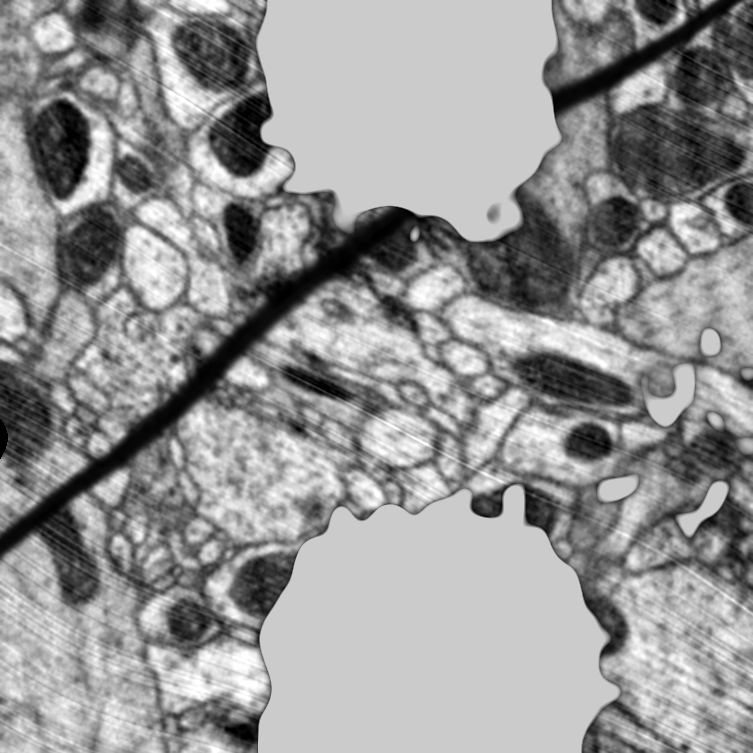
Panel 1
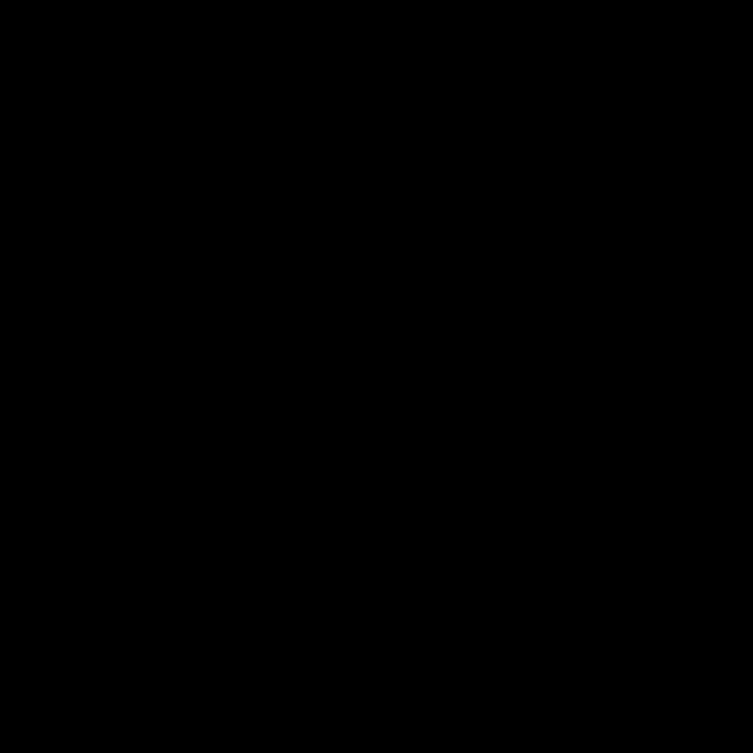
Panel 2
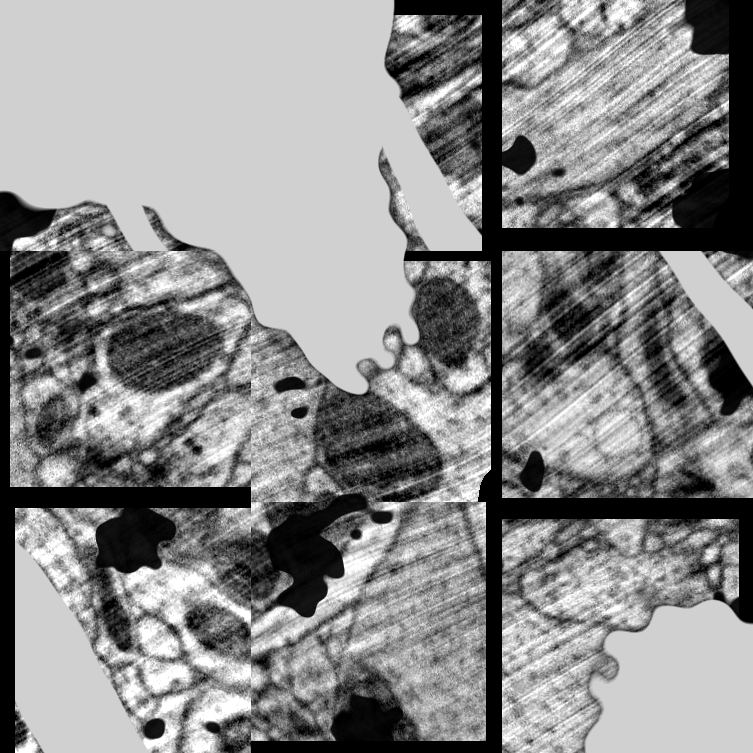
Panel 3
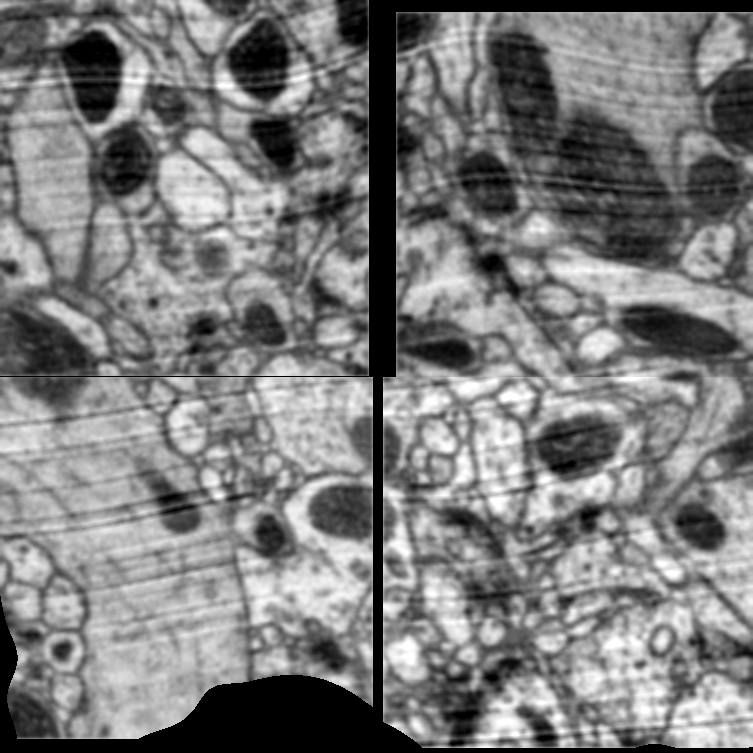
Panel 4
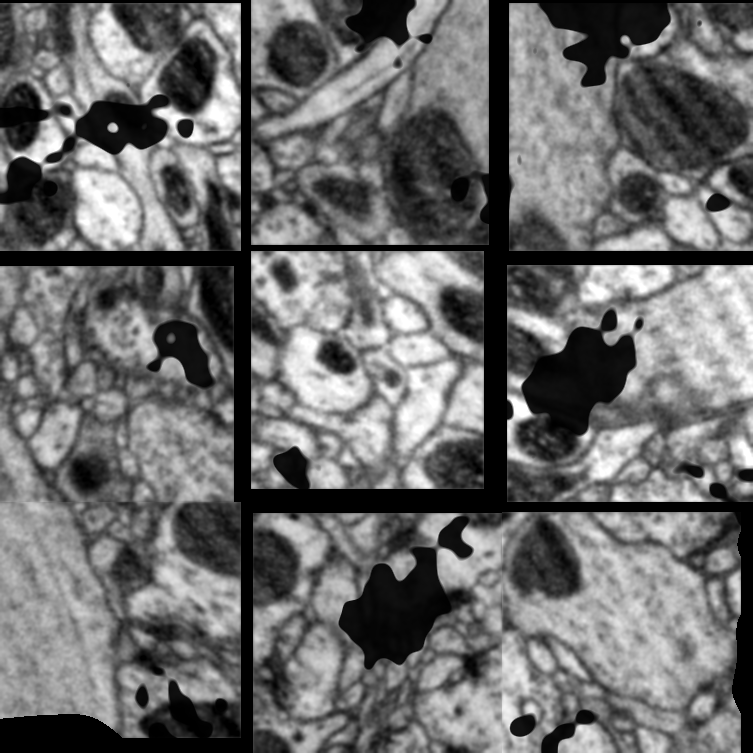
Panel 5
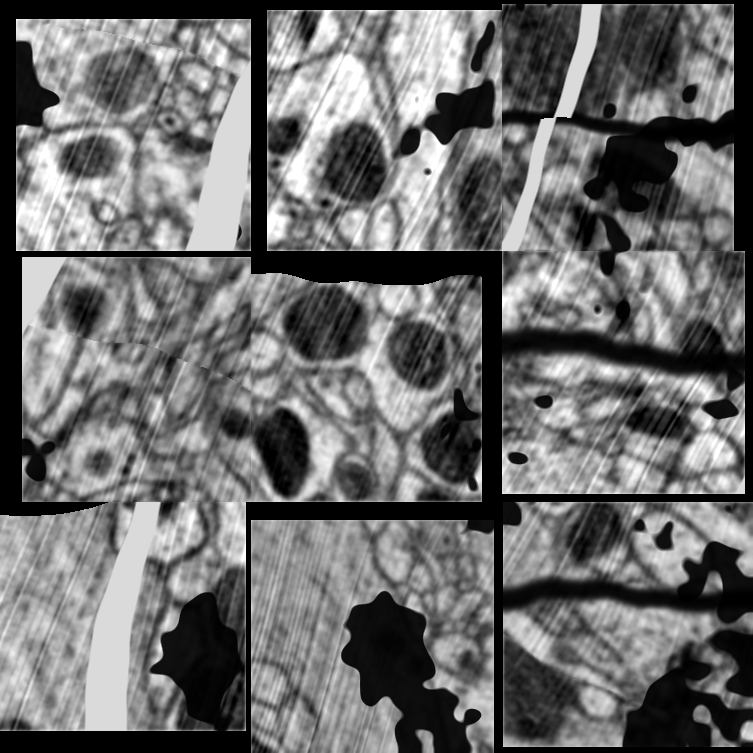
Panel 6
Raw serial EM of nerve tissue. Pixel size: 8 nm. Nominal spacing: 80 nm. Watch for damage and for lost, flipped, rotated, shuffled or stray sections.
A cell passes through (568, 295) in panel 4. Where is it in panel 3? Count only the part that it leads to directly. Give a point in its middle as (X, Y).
(157, 641)

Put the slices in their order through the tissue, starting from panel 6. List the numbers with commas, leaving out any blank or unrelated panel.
6, 4, 1, 5, 3

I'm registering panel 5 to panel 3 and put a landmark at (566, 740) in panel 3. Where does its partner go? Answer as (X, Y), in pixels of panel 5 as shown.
(637, 660)

